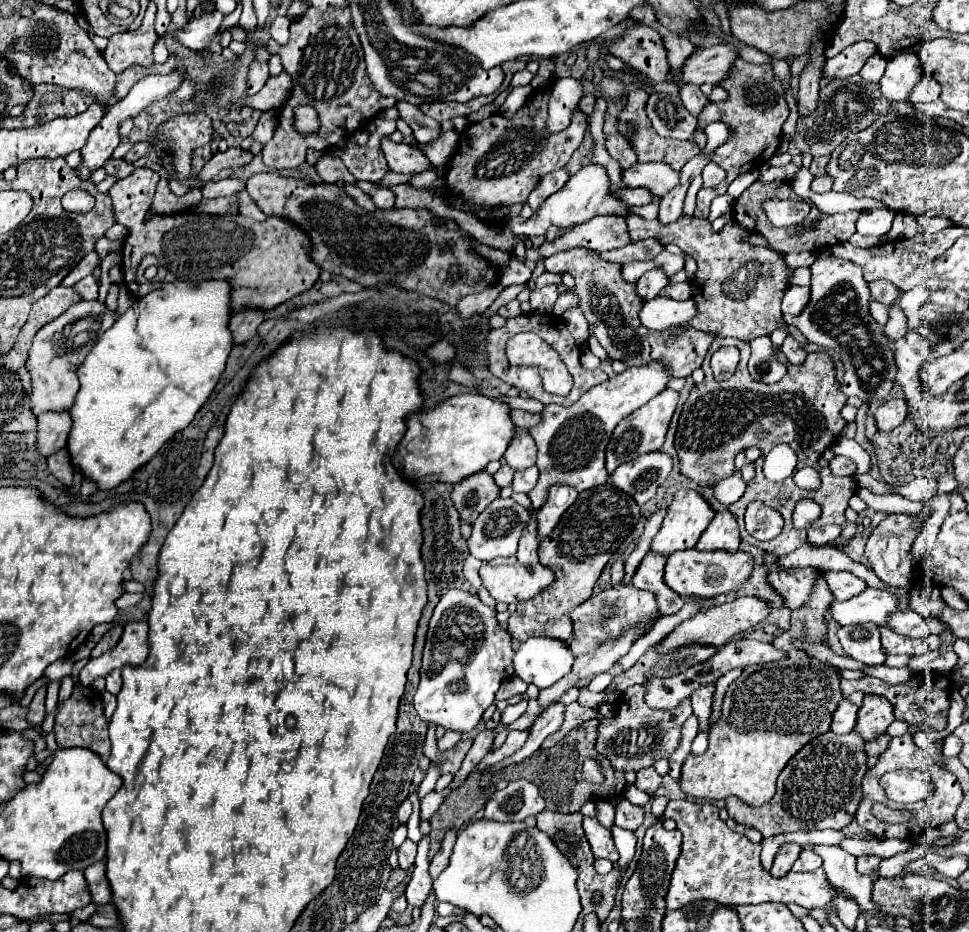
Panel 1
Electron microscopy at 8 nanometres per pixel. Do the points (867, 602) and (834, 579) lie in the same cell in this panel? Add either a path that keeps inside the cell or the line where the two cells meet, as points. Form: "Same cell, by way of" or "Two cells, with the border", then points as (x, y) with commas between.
Two cells, with the border (835, 601), (845, 602), (845, 600), (852, 600), (855, 596), (860, 596), (861, 592), (864, 592), (868, 588)

